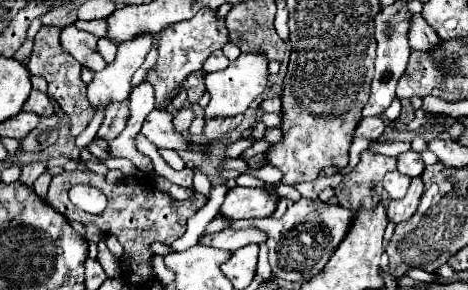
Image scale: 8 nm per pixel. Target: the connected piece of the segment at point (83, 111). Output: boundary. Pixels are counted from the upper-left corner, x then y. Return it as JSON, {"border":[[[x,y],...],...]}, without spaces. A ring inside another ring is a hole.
{"border":[[[43,26],[37,36],[35,36],[35,46],[27,64],[27,70],[33,76],[43,76],[49,82],[49,90],[47,94],[51,98],[57,100],[57,104],[61,106],[61,110],[67,114],[69,118],[69,132],[72,137],[77,137],[91,122],[91,118],[95,116],[95,108],[89,104],[87,100],[87,84],[81,80],[79,74],[79,62],[75,62],[75,58],[61,46],[59,42],[61,30],[57,26]]]}

